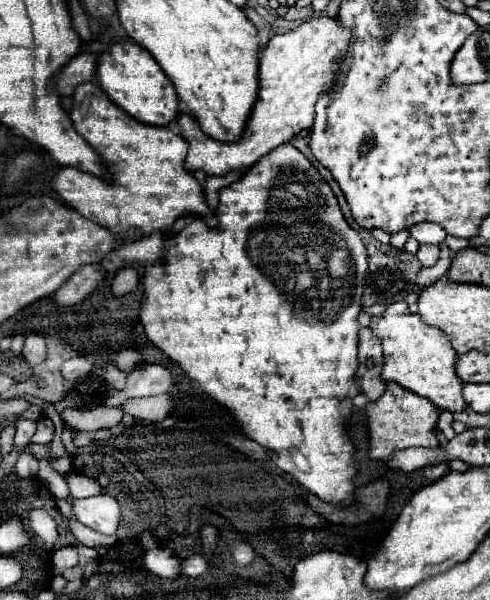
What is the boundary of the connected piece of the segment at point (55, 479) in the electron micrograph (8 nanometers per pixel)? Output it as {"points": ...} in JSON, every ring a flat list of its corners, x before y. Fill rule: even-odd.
{"points":[[40,463,38,477,40,477,40,481,52,491,52,495,54,495,56,499,70,501,70,493,68,493,68,485,66,485,66,481,64,481,58,473,54,473,52,469,48,469,46,463]]}

